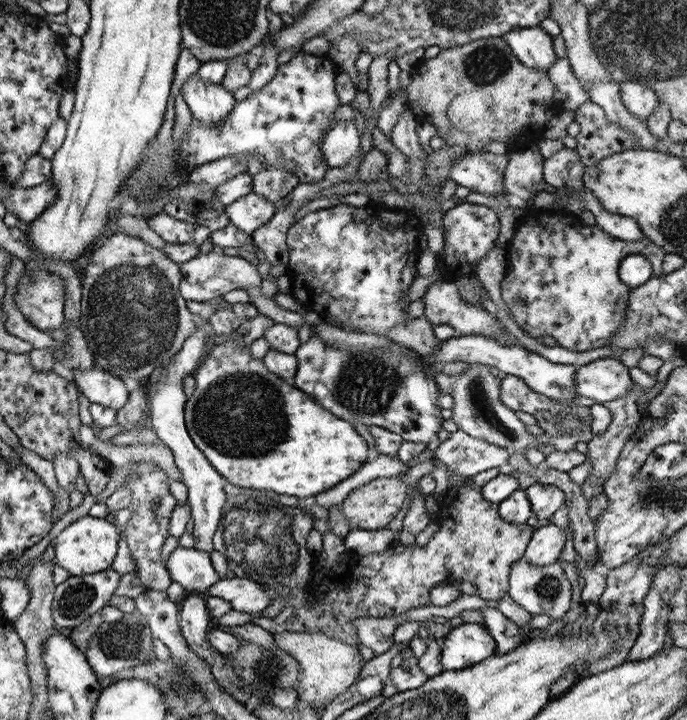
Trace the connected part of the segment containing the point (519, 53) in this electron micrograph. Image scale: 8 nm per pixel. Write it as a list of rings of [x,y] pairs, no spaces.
[[[537,25],[511,30],[501,38],[516,60],[529,68],[547,71],[558,56],[550,35]]]

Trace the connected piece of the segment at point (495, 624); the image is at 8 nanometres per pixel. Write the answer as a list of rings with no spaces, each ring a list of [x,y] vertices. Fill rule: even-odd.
[[[484,607],[481,615],[485,631],[496,644],[496,653],[503,654],[517,648],[521,643],[519,627],[503,616],[495,607]]]

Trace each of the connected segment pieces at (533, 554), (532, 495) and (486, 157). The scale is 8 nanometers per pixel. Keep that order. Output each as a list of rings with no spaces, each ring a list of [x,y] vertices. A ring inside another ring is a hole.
[[[552,523],[541,526],[533,532],[522,557],[527,563],[537,567],[554,564],[563,550],[566,532]]]
[[[535,483],[524,490],[532,515],[536,519],[549,519],[565,502],[559,487]]]
[[[487,151],[478,154],[466,154],[451,163],[449,180],[459,186],[465,186],[470,192],[479,192],[485,196],[496,196],[507,192],[503,190],[503,169],[508,162],[506,155],[495,156]]]

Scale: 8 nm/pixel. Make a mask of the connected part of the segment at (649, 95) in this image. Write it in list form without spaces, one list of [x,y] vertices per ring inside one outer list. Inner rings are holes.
[[[622,82],[618,90],[623,106],[633,117],[646,119],[659,104],[654,91],[639,82]]]

